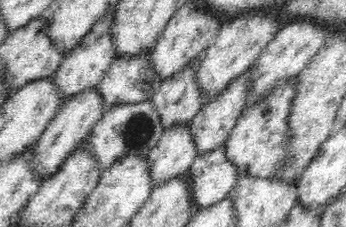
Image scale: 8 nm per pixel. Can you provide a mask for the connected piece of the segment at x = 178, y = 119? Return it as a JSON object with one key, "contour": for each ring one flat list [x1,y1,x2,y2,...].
{"contour":[[188,62,186,68,162,80,160,88,154,93,153,105,158,111,164,128,176,124,189,124,200,112,203,93,196,80,198,62]]}

